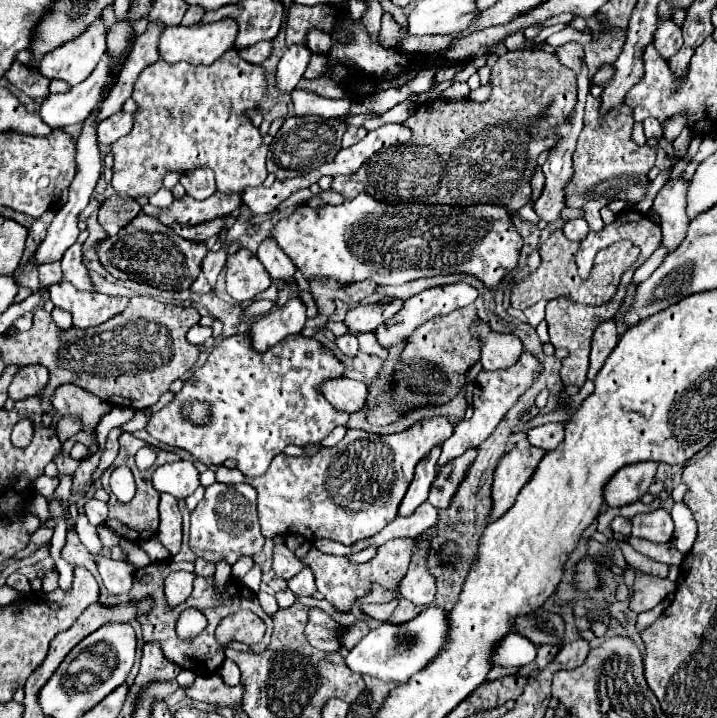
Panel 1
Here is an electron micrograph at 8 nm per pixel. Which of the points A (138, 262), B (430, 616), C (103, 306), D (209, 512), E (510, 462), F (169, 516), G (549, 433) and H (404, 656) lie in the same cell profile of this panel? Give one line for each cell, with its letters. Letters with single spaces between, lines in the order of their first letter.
A
B H
C
D
E
F
G

